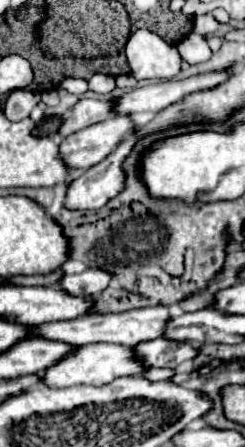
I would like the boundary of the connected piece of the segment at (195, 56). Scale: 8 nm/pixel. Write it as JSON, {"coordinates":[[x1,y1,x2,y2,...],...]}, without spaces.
{"coordinates":[[190,33,186,35,180,43,178,43,178,51,180,51,180,57,194,65,194,63,202,63,202,61,208,61,212,57,212,51,208,47,208,41,204,35,198,35,198,33]]}

